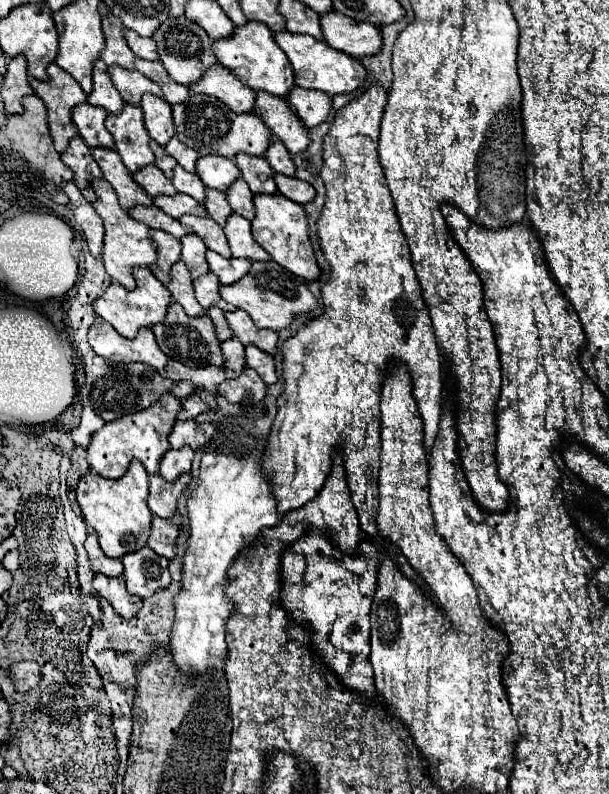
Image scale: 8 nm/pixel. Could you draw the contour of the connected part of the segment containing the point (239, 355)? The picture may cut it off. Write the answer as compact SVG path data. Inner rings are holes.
M231 337L231 339L221 343L221 351L225 355L225 363L223 363L225 375L229 379L233 379L245 367L245 363L243 363L243 343L239 343L239 339Z

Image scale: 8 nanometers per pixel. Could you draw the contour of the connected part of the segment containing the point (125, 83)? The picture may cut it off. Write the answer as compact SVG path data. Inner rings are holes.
M111 65L107 71L109 71L111 81L117 87L117 91L121 93L125 103L139 105L143 93L153 93L153 95L163 97L161 91L159 91L159 85L153 83L151 79L147 79L145 75L141 75L139 71L125 69L125 67L119 67L119 65Z

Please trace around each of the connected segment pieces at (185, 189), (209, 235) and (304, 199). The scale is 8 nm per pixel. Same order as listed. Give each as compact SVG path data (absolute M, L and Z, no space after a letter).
M175 167L173 169L173 179L171 179L171 183L175 185L175 189L179 191L179 193L185 193L185 195L191 195L193 199L197 199L199 203L203 203L203 199L205 199L205 185L203 185L203 181L195 175L195 173L189 173L189 171L185 171L183 167Z
M183 215L183 217L179 217L179 221L187 227L191 227L191 231L203 239L207 249L211 249L211 251L215 251L227 259L231 257L231 251L227 251L227 239L223 235L223 229L211 217Z
M275 173L273 179L275 179L275 185L277 185L277 191L281 195L285 195L287 199L299 203L299 205L309 203L315 197L315 189L309 183L303 183L301 179L297 179L297 177L287 177L287 175Z

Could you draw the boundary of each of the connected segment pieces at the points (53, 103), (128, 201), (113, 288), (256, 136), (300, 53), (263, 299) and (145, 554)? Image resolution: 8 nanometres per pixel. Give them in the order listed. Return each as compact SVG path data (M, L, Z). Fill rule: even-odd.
M51 63L47 67L49 81L37 81L29 77L29 85L33 87L35 95L43 99L47 107L47 123L51 131L51 139L55 149L61 153L67 149L71 137L77 135L77 127L71 121L71 109L79 103L85 103L85 93L81 85L61 67Z
M95 147L91 151L93 151L93 159L97 161L97 165L103 171L103 177L115 189L115 193L119 197L119 205L123 209L131 209L133 205L151 205L151 197L147 197L145 191L133 181L131 173L123 165L123 161L115 149Z
M135 267L133 277L135 277L135 283L137 283L137 287L133 291L127 291L119 283L111 283L107 287L107 291L95 301L95 313L101 319L105 319L107 323L111 323L115 327L115 331L121 333L127 339L135 337L139 327L151 327L155 323L161 323L165 319L167 307L171 303L171 295L169 295L167 287L161 285L159 279L155 279L153 273L147 267Z
M191 95L185 103L173 105L173 119L179 141L195 149L199 155L221 155L233 159L237 153L247 153L263 157L271 137L271 131L263 127L255 113L233 113L225 103L219 103L219 99L209 95Z
M279 31L273 37L275 37L275 43L285 51L285 55L289 57L293 65L295 85L303 89L317 89L333 97L339 93L355 91L365 79L365 67L357 59L331 49L325 41L319 41L311 35L295 35L289 31Z
M253 261L249 273L241 277L237 283L221 285L219 295L227 303L233 303L237 309L247 311L259 329L273 329L273 331L289 327L291 319L297 313L311 311L317 305L317 299L307 289L307 281L283 269L275 261Z
M149 547L127 553L125 557L121 557L121 563L125 565L123 575L127 581L127 591L131 595L147 597L159 589L165 589L171 583L169 561Z

